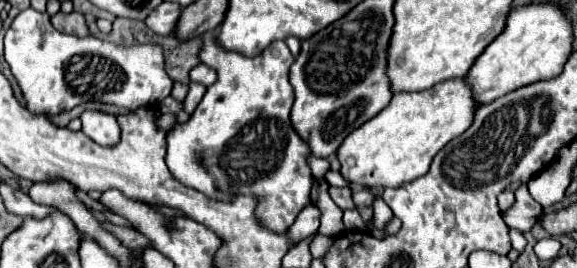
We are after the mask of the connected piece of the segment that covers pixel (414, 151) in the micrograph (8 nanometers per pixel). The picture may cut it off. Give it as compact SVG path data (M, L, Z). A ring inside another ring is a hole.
M465 78L445 80L421 92L397 92L377 118L365 122L343 140L337 150L341 174L349 182L371 190L419 178L429 170L435 154L473 124L477 108L477 100Z

